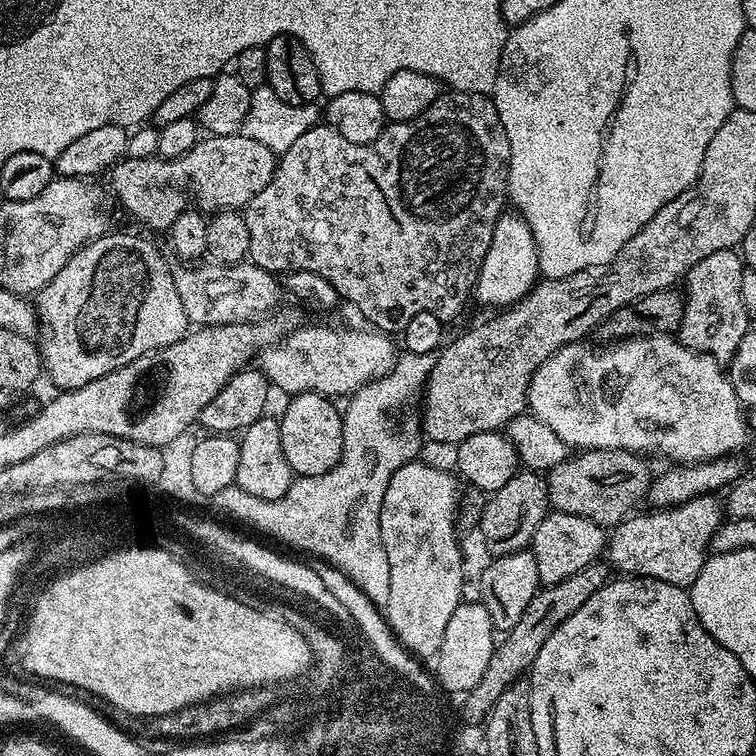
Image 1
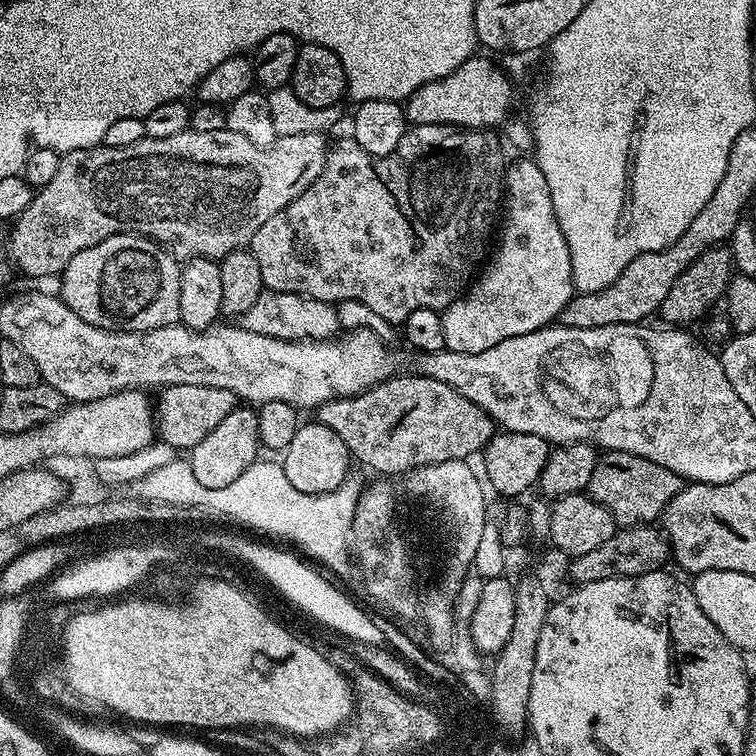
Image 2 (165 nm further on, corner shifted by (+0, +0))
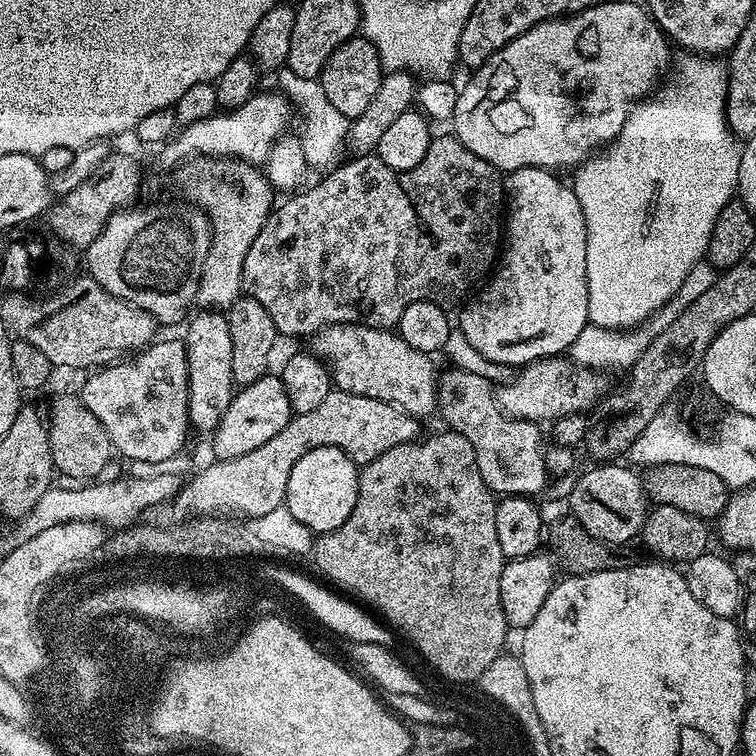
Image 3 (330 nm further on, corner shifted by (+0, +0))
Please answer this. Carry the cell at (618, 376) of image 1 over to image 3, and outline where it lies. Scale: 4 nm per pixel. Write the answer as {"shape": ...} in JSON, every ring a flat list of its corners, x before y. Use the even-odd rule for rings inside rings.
{"shape":[[560,356,534,360,521,372,524,373,513,375,498,392,500,407,517,420,555,422,560,416,579,416,595,409,606,392,605,377,601,373,580,368,571,359]]}

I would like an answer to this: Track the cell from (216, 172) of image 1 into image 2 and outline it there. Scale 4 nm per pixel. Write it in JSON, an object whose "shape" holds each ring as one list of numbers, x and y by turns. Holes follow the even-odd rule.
{"shape":[[227,127,210,131,189,128,169,138,144,137,128,147,100,144,95,148,65,152,53,181,39,189,30,206,13,221,9,231,9,257,15,267,28,276,54,278,63,273,76,254,106,238,140,235,164,247,177,261,206,257,218,262,226,254,241,251,262,222,290,206,290,202,301,196,318,174,322,174,330,151,330,140,328,144,326,137,324,132,294,134,279,137,271,147,260,147],[190,180,206,180,206,188,202,186,200,190,200,186,190,184]]}

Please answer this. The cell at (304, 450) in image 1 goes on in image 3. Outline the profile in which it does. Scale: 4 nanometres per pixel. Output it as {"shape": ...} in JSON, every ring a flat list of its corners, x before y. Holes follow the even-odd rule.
{"shape":[[322,446,318,450,302,454,302,458,294,462,288,475,284,504,288,513,309,532,332,532,342,526,346,518,350,518,354,502,358,502,359,481,360,468,346,453,334,446]]}

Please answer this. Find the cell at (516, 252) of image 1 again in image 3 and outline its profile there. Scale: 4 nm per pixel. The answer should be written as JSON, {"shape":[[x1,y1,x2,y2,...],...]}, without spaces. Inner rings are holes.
{"shape":[[519,168,507,173,502,180,506,193,506,243,498,267,479,289,480,300,473,304,465,303,460,324,458,320,458,331,466,334,470,346,474,346,478,354,495,364,527,366,534,360,567,353,574,338,578,338,578,334,582,334,590,322,586,278,586,218,576,193,556,176,559,175,547,168]]}

